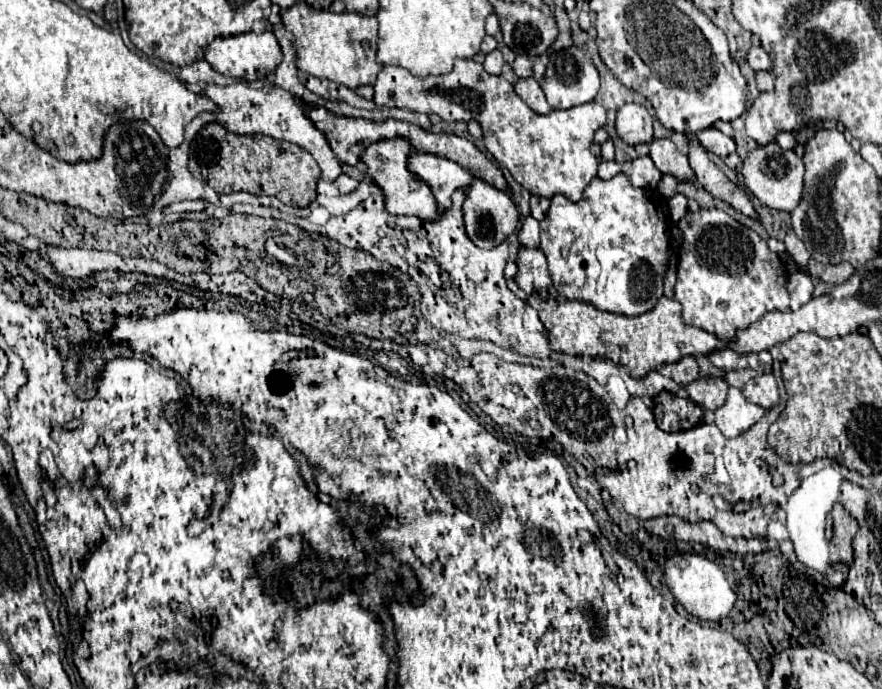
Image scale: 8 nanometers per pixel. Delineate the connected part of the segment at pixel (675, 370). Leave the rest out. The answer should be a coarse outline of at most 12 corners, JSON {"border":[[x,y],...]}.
{"border":[[683,356],[675,364],[665,364],[659,372],[679,386],[699,378],[693,356]]}

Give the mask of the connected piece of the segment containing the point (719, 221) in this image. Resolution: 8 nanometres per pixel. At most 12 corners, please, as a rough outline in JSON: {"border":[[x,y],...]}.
{"border":[[727,212],[679,220],[683,322],[735,340],[789,310],[787,268]]}

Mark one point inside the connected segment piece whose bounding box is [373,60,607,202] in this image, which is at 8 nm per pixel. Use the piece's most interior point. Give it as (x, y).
(547, 155)

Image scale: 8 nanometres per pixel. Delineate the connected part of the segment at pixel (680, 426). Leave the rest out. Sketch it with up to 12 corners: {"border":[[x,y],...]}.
{"border":[[671,392],[653,398],[661,430],[701,424],[703,408]]}

